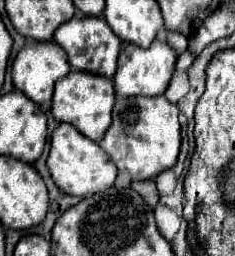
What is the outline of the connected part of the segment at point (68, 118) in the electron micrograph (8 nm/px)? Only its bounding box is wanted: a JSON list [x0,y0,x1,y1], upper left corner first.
[51,70,115,142]

